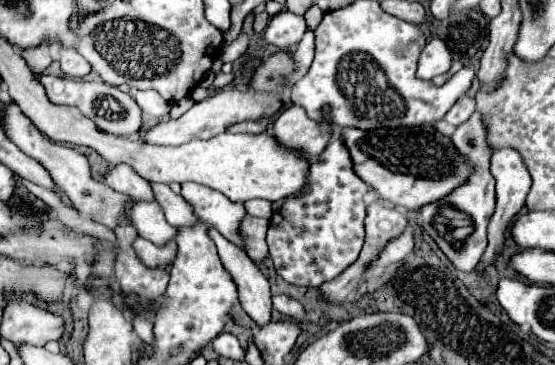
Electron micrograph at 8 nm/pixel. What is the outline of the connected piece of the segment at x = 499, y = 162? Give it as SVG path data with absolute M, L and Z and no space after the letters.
M505 147L505 149L497 149L491 157L491 173L497 181L497 211L495 215L491 217L491 223L489 223L489 245L485 249L485 255L481 257L481 263L477 265L477 271L483 273L485 267L489 265L489 261L501 251L503 247L503 233L505 229L511 225L513 217L521 211L521 207L525 205L525 197L529 193L529 187L531 187L531 177L529 177L529 171L521 159L521 153L513 147Z

